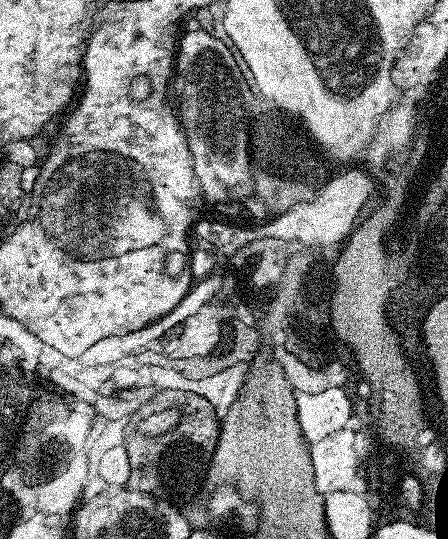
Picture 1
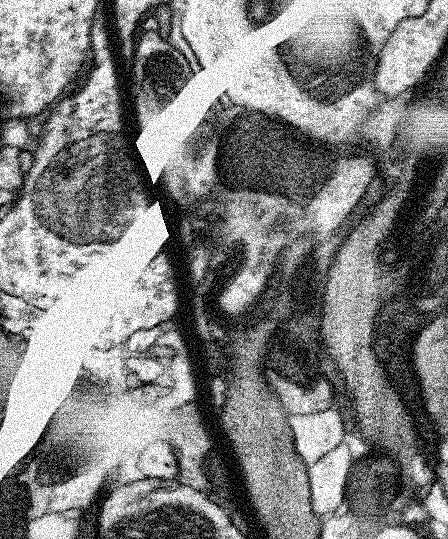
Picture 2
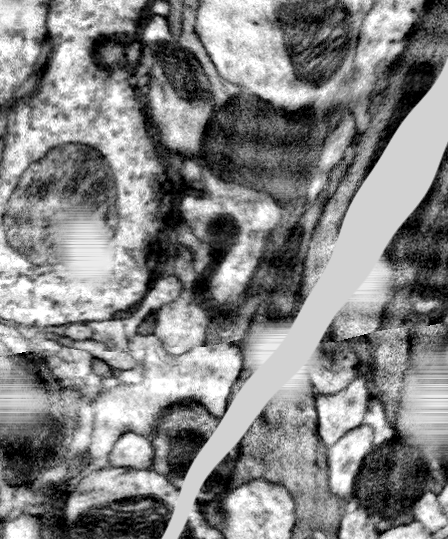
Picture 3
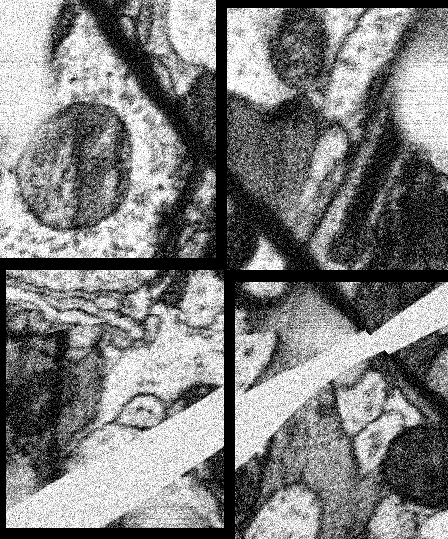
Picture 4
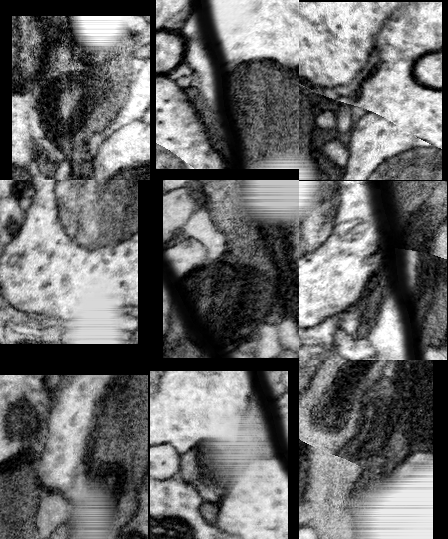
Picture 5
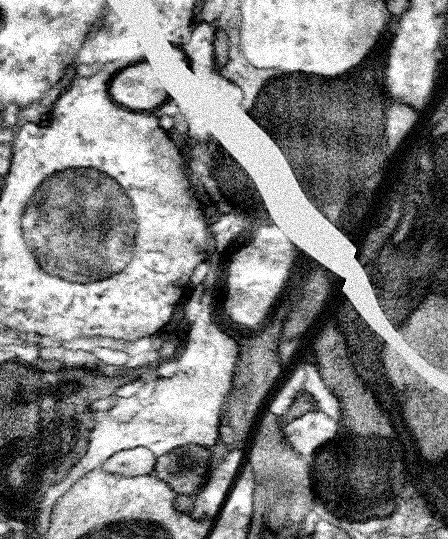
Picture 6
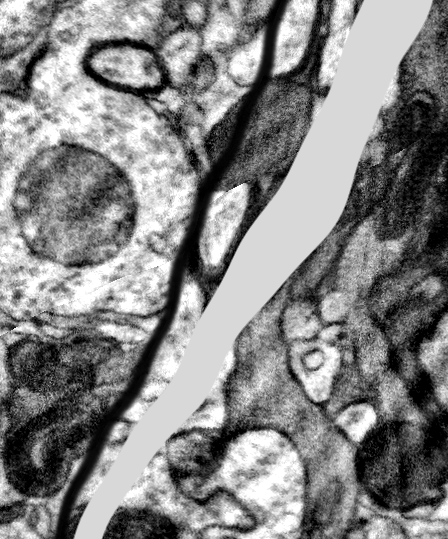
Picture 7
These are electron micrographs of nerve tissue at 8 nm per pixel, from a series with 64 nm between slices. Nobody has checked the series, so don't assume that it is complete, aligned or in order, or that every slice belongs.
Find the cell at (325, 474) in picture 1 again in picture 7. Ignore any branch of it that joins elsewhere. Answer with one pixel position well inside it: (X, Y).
(356, 422)

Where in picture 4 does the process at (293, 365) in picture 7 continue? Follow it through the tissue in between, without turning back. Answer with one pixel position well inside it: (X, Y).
(359, 405)

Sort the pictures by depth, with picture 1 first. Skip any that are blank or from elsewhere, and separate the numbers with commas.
1, 2, 3, 4, 5, 6, 7

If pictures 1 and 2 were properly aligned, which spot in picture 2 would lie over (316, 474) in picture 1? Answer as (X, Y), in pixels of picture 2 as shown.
(314, 499)

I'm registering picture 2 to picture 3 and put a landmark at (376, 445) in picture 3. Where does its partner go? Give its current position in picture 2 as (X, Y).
(355, 453)

